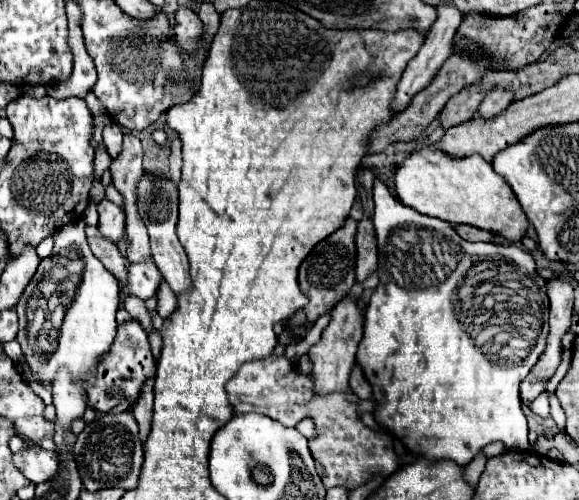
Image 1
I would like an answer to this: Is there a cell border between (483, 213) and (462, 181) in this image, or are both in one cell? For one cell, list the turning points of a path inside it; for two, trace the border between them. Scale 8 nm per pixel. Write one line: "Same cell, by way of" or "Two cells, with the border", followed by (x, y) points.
Same cell, by way of (483, 193)

